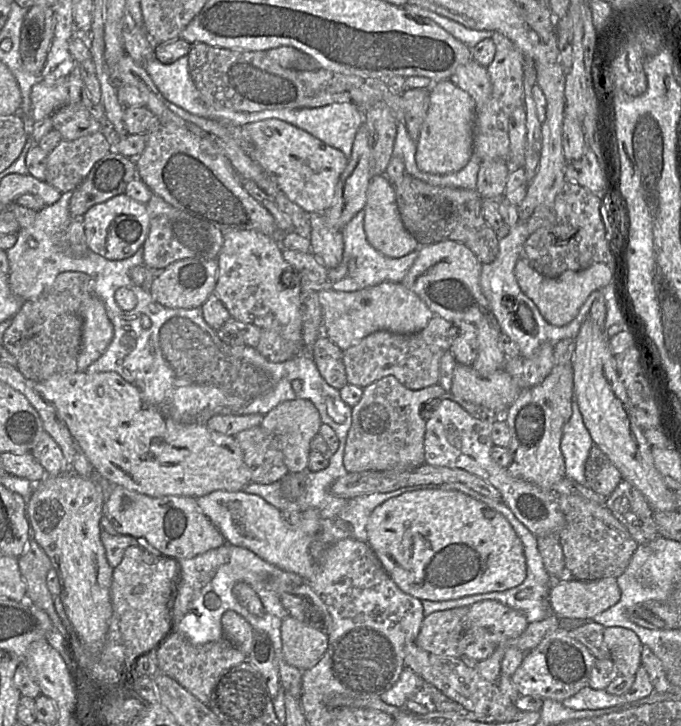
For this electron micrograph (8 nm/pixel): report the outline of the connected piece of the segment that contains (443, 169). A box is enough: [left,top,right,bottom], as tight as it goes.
[415,80,475,174]

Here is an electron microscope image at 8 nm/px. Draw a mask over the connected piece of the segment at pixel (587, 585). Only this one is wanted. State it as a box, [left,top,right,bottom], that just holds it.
[549,579,619,619]

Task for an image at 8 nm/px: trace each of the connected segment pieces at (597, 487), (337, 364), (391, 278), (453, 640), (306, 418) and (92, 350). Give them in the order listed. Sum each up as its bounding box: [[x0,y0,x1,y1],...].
[[585,443,623,498],[312,333,348,390],[328,211,419,292],[416,607,469,657],[260,399,322,473],[77,296,114,372]]

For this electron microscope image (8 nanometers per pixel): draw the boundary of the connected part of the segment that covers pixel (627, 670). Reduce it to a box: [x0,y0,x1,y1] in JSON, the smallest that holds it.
[604,626,642,676]

